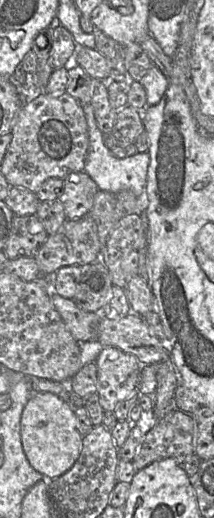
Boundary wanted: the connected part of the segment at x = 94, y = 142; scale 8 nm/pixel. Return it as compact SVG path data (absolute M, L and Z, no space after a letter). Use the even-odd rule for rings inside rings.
M82 104L88 126L88 151L84 172L87 173L98 186L99 190L117 194L120 191L131 191L139 197L144 191L147 182L150 156L148 151L136 153L119 159L115 157L104 143L104 134L100 131L91 104Z

